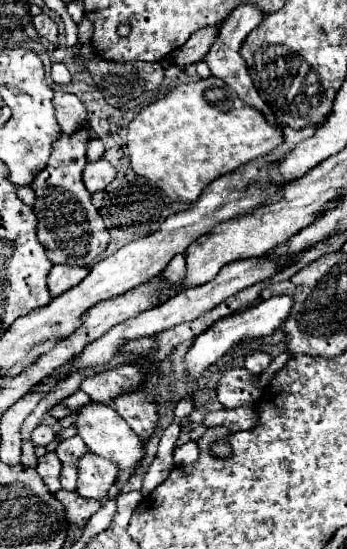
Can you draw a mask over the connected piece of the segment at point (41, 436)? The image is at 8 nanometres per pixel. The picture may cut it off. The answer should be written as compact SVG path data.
M47 424L37 426L35 432L33 432L33 444L47 446L53 438L55 438L55 430L53 430L53 426L47 426Z

